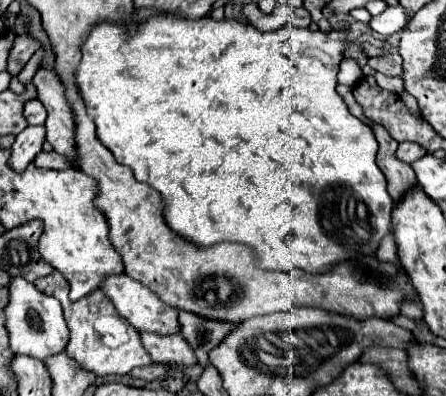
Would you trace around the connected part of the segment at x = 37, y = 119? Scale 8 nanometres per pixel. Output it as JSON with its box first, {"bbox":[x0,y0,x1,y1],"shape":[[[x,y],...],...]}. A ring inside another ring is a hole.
{"bbox":[23,99,47,125],"shape":[[[31,99],[23,105],[23,115],[29,121],[29,125],[43,125],[45,117],[47,117],[45,107],[37,99]]]}

